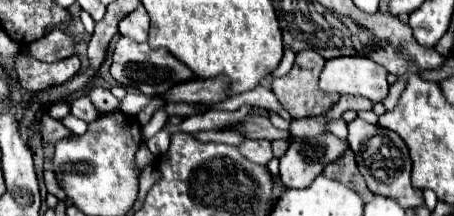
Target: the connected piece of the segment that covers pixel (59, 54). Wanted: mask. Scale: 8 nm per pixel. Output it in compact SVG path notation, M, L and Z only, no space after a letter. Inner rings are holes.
M52 30L40 42L36 40L28 46L22 46L20 54L22 52L26 52L42 62L58 62L62 58L74 56L74 44L72 44L72 36L68 32Z

